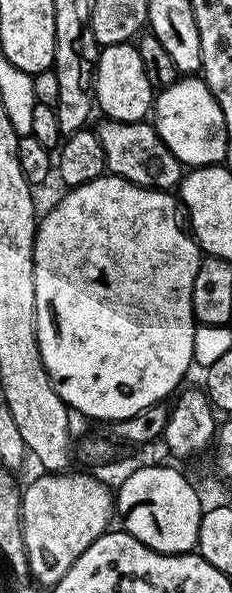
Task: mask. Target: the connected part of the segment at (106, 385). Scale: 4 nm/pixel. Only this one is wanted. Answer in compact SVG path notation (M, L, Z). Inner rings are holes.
M109 172L65 193L43 218L41 215L34 232L40 356L55 392L71 411L102 418L103 423L124 420L143 408L165 403L194 366L192 284L203 255L173 193L149 190Z

